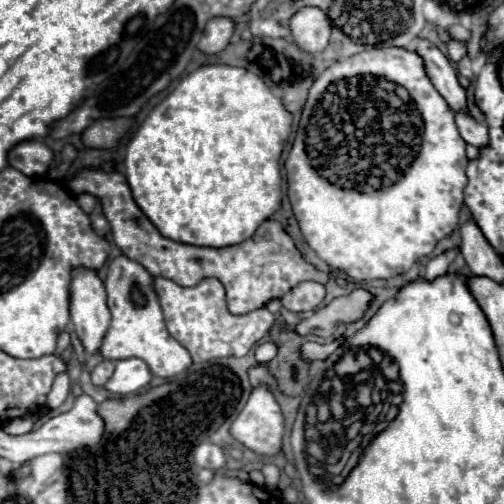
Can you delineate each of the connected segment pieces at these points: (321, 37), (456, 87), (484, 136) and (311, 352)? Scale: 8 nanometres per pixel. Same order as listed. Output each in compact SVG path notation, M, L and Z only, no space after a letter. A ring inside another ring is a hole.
M304 7L290 19L292 39L296 47L304 53L316 55L328 47L330 23L328 17L316 7Z
M420 41L416 51L422 55L426 71L430 75L434 87L446 99L446 103L450 105L450 109L454 113L468 113L468 107L466 107L466 89L460 85L458 73L450 65L450 61L446 59L446 55L438 47L434 47L430 41Z
M456 115L456 125L458 125L458 131L460 131L462 139L464 139L468 145L474 145L474 147L478 147L478 149L488 147L490 135L488 135L486 123L474 121L470 115Z
M346 337L344 339L332 339L330 343L304 343L302 345L302 353L304 353L304 357L308 357L308 359L312 359L312 361L326 361L342 343L346 341Z

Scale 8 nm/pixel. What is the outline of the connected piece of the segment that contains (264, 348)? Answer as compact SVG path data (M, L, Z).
M270 341L268 343L262 343L262 345L256 347L256 359L260 363L266 363L266 361L270 361L276 355L276 351L278 351L278 347L274 343L270 343Z

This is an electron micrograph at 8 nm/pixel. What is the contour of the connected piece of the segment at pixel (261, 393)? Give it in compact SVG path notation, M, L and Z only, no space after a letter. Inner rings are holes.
M256 387L230 427L236 441L260 455L274 455L282 447L284 417L272 391Z

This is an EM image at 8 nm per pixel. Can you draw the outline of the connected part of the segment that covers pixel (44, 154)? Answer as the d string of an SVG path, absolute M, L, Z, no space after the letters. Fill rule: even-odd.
M22 141L10 149L8 163L28 177L40 177L52 163L52 151L42 141Z

